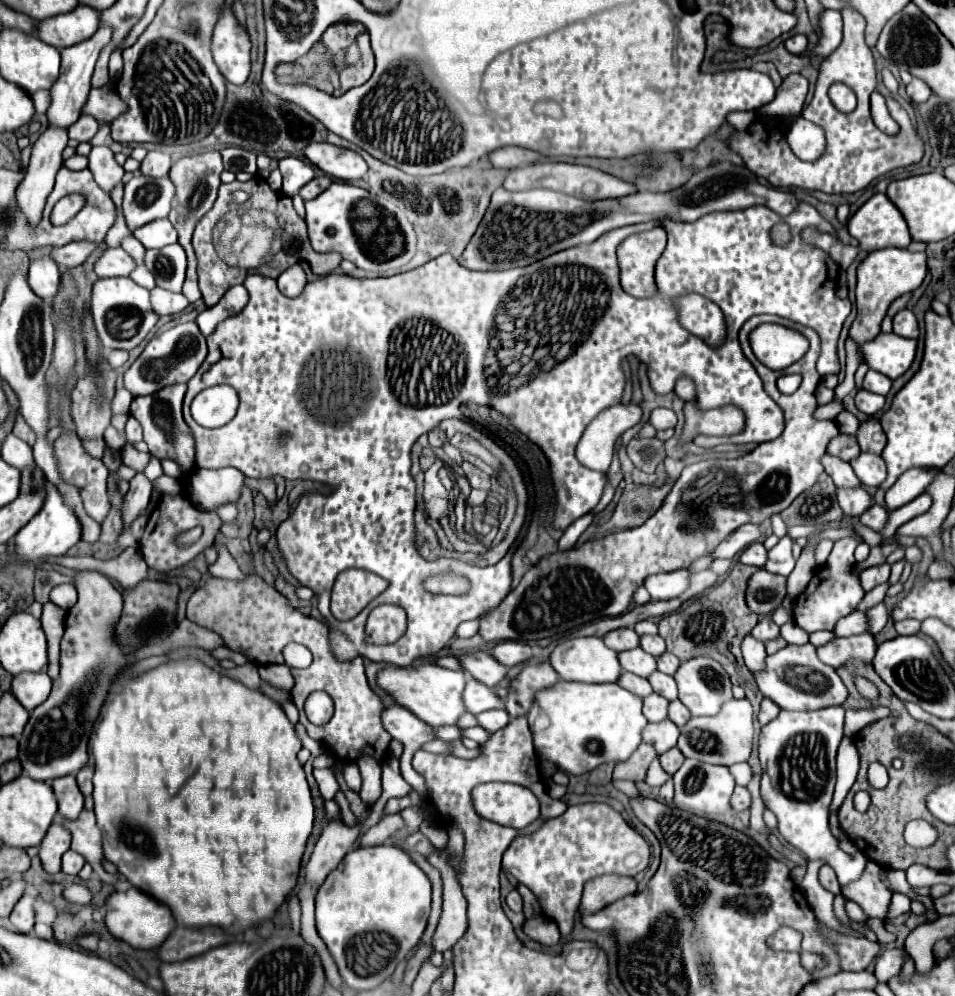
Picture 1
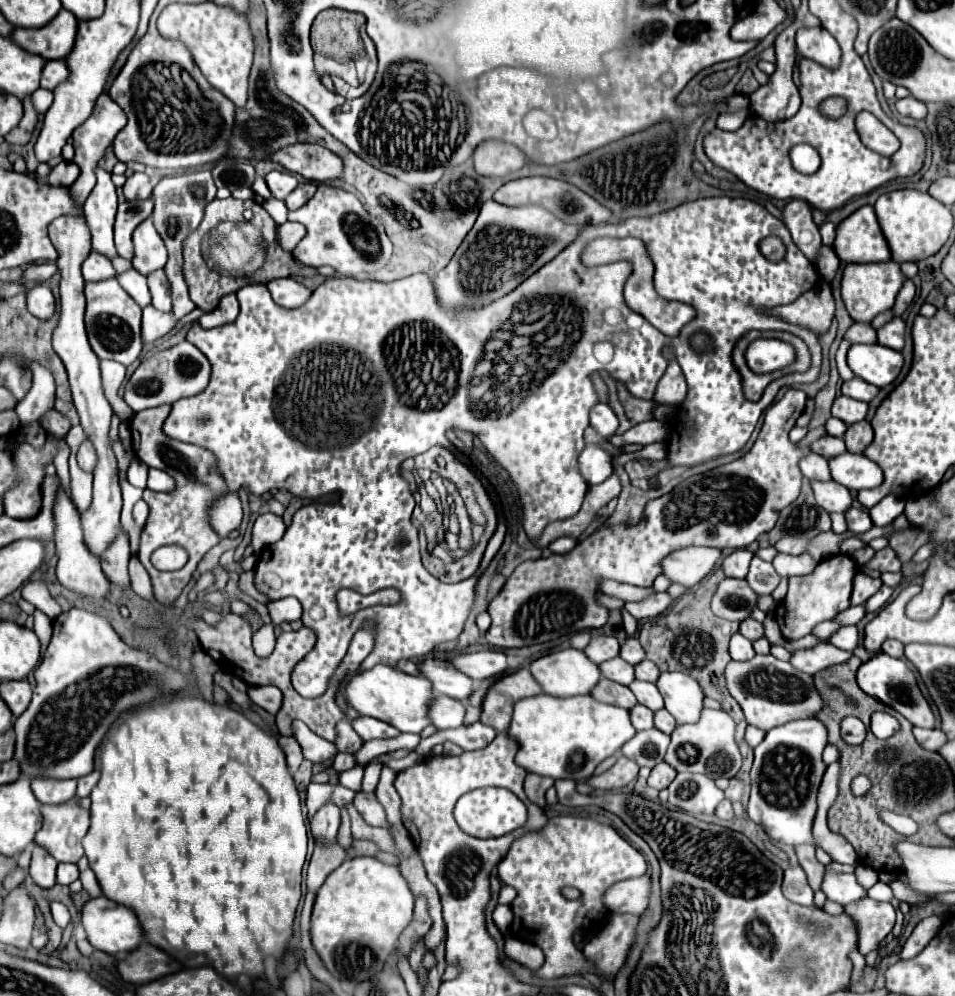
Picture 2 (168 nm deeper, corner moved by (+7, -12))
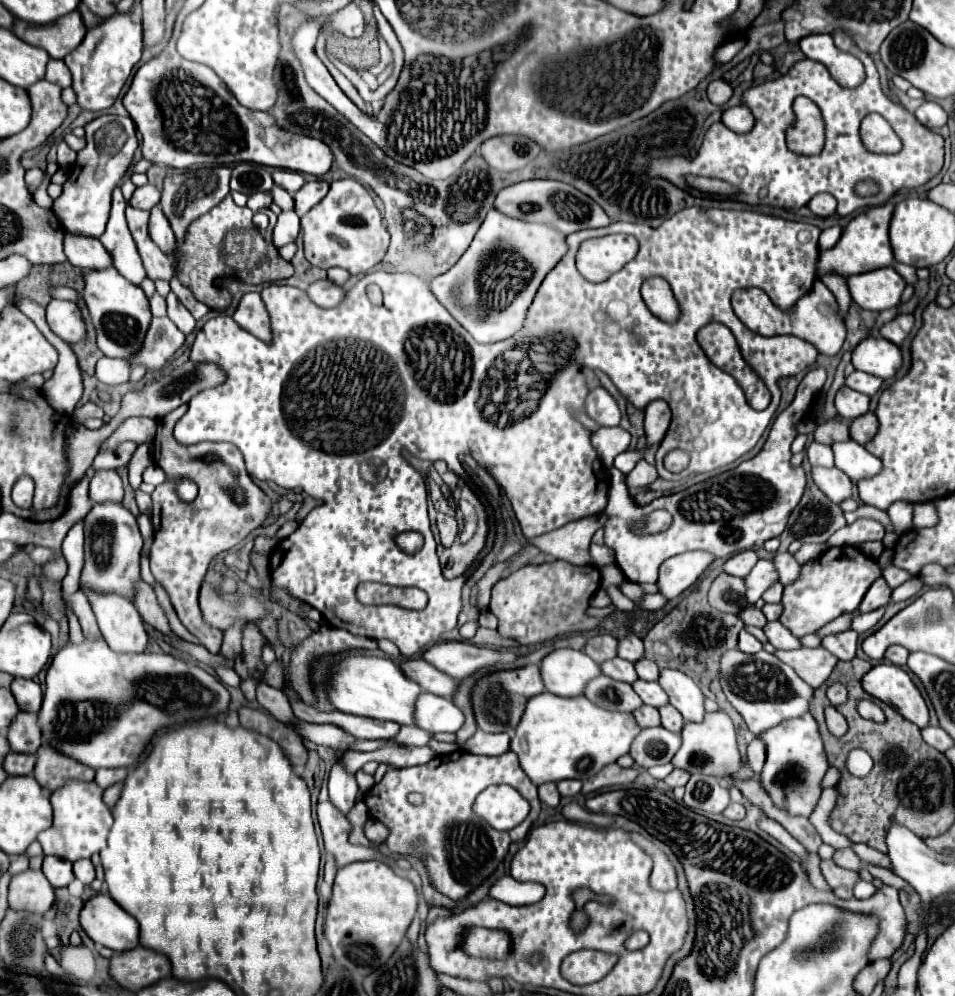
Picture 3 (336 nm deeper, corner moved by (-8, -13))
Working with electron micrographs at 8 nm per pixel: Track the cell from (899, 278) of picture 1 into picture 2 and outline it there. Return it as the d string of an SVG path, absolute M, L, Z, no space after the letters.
M897 261L889 263L851 263L843 271L841 281L841 295L845 301L845 307L853 321L857 323L871 323L879 313L893 307L897 293L901 291L907 277L903 275Z

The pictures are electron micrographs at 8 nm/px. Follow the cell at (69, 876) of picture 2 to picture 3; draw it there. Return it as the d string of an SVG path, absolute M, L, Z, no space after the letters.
M76 860L74 864L74 876L84 882L84 884L92 884L94 880L94 866L90 860Z

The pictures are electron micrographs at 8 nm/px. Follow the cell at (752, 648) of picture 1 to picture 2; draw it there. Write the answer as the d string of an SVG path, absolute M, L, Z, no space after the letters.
M735 633L735 635L731 637L729 653L731 653L731 659L733 659L733 661L747 661L747 659L753 659L753 657L755 657L755 651L753 651L751 641L745 639L741 633Z

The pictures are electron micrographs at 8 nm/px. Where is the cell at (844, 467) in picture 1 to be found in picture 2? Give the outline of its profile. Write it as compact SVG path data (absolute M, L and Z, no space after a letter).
M811 453L809 457L801 459L801 473L811 481L831 481L831 471L827 459L823 459L817 453Z

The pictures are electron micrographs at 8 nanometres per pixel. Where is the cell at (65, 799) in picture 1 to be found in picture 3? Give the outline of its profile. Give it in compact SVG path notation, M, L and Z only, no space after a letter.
M42 744L38 750L36 766L34 766L34 778L42 786L56 790L60 784L64 784L70 778L94 780L94 770L90 766L84 766L82 762L76 762L76 760L52 750L52 746Z

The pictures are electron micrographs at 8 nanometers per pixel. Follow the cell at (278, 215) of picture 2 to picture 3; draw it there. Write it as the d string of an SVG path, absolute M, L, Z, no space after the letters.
M282 212L274 226L272 242L276 248L282 248L286 244L292 244L298 238L298 232L300 232L300 218L294 212Z

